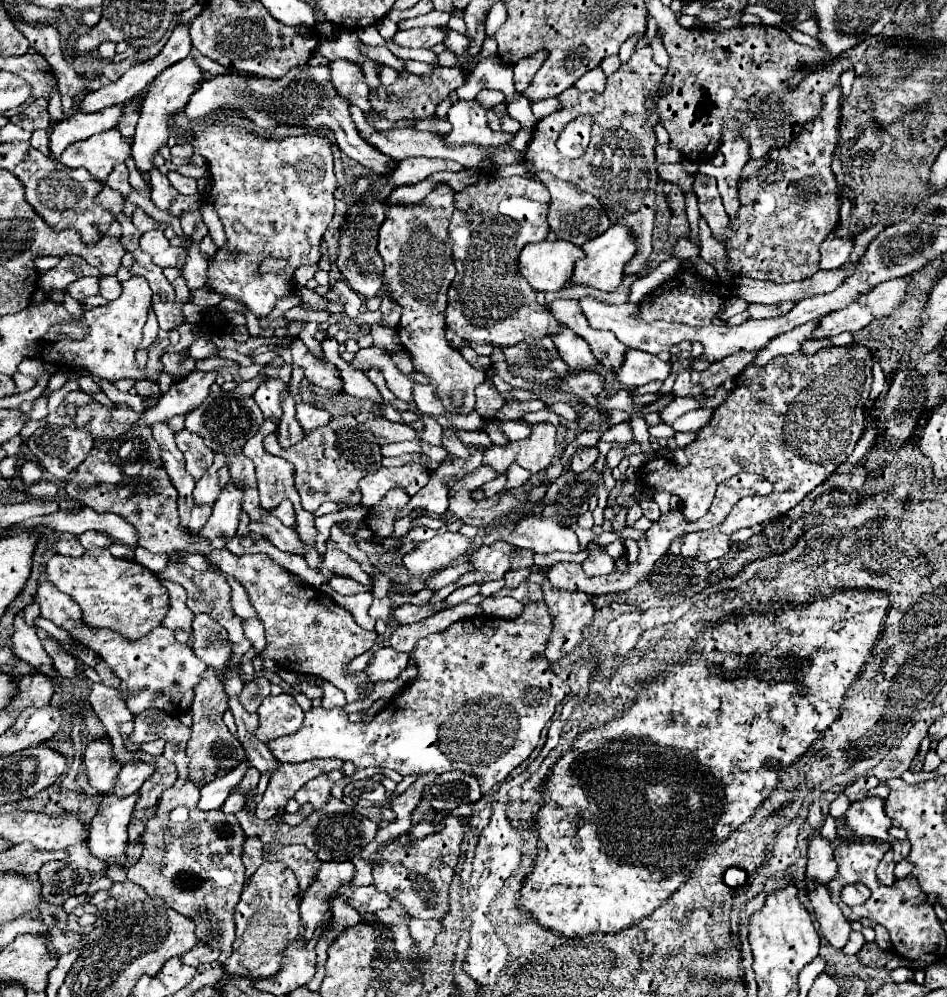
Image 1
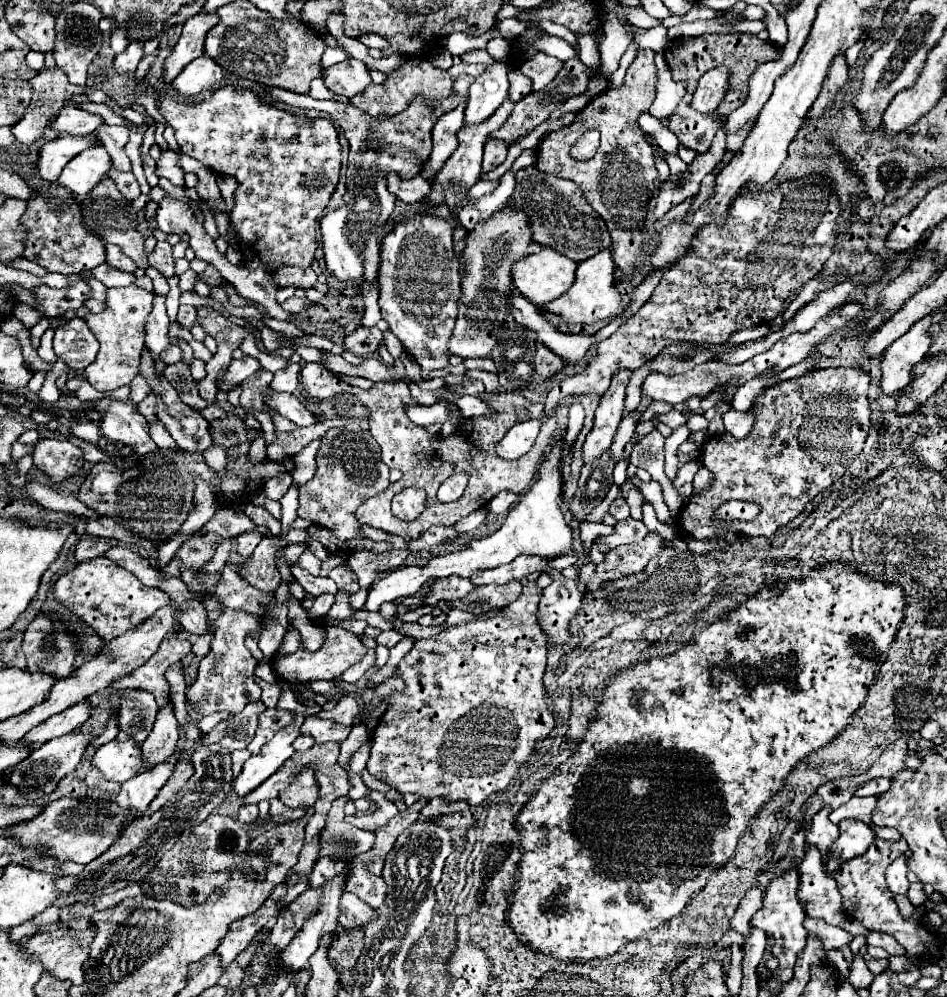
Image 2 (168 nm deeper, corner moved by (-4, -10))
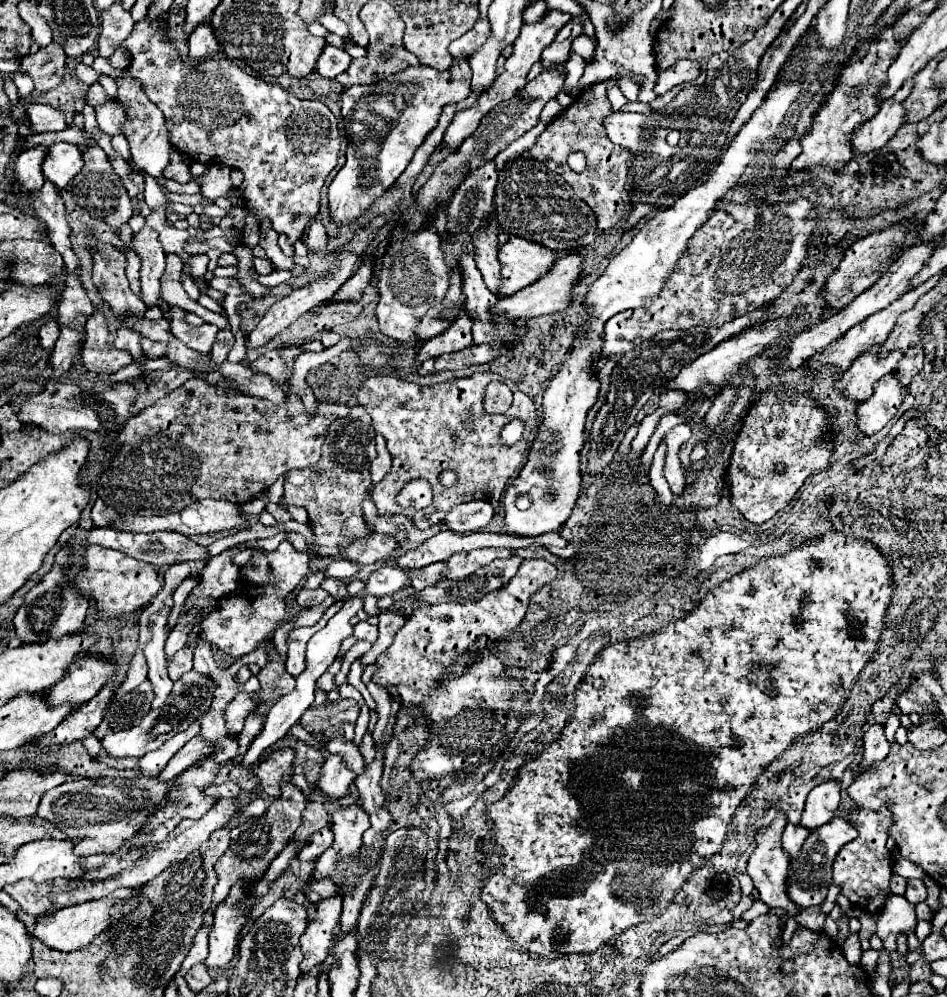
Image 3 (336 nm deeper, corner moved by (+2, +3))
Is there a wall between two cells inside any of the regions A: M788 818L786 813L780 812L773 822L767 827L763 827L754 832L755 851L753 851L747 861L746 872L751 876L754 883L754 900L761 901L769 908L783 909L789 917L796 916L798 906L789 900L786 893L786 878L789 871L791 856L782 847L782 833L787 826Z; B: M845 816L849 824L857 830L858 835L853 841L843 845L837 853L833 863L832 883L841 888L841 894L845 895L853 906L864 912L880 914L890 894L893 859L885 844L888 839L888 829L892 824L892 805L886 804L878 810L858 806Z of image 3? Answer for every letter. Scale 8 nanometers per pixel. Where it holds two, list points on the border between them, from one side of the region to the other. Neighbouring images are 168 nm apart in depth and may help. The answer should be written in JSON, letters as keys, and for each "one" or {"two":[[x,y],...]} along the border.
{"A":"one","B":"one"}

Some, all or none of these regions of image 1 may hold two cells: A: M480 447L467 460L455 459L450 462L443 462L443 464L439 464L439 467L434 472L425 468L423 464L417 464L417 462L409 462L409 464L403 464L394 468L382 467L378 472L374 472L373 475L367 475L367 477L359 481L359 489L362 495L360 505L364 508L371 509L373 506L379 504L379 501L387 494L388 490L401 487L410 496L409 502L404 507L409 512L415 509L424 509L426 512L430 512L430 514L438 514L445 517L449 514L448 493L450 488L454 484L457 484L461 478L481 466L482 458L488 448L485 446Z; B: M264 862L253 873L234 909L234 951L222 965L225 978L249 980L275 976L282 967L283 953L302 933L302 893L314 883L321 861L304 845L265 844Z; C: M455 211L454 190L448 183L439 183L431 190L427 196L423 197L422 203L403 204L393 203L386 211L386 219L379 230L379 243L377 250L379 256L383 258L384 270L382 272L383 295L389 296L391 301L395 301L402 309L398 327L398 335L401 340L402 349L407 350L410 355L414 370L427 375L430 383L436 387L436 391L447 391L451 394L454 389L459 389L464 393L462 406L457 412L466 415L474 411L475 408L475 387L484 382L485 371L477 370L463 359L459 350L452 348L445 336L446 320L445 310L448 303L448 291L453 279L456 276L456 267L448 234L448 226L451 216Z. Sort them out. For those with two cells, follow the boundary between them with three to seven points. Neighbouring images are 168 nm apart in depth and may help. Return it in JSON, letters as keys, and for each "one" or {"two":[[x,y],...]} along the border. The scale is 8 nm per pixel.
{"A":{"two":[[430,471],[428,481],[418,492],[410,497]]},"B":{"two":[[264,861],[282,862],[293,873],[297,880],[298,888],[302,892]]},"C":"one"}

